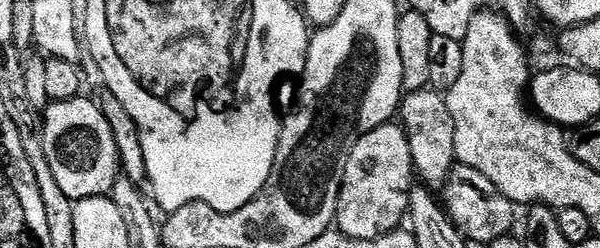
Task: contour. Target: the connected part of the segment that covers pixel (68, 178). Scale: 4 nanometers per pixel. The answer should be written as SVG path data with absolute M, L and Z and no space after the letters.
M81 95L69 101L53 101L43 110L42 128L38 133L38 140L42 156L50 171L54 175L54 183L62 189L69 201L75 203L91 197L107 197L111 194L117 178L121 176L120 156L114 143L112 128L100 110L95 100L87 101L87 96Z

